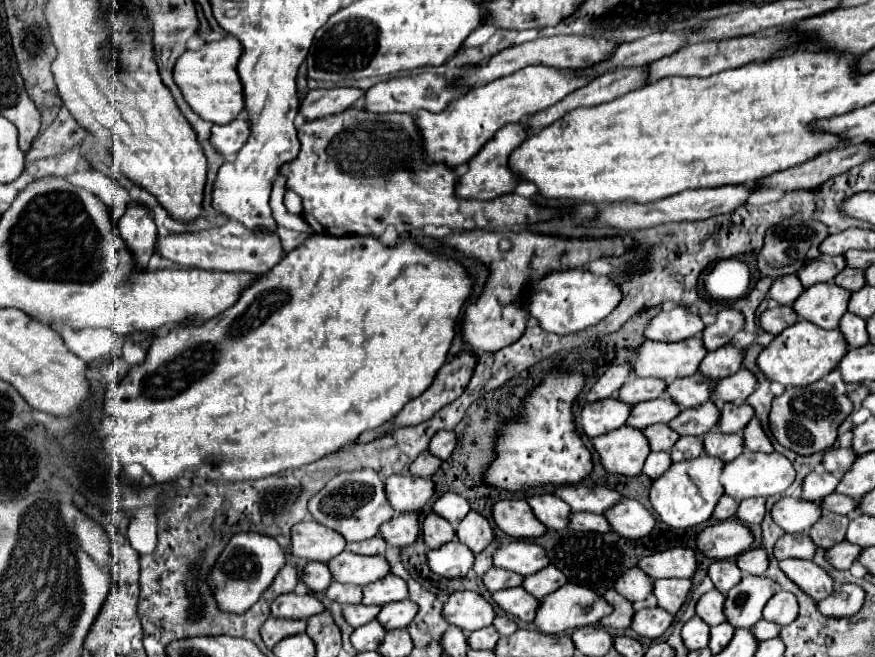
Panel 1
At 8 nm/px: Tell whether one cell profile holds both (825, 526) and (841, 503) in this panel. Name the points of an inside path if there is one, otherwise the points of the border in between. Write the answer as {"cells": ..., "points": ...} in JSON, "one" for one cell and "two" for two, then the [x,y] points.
{"cells":"two","points":[[823,510],[832,513],[837,513],[838,515],[847,515],[850,517]]}

